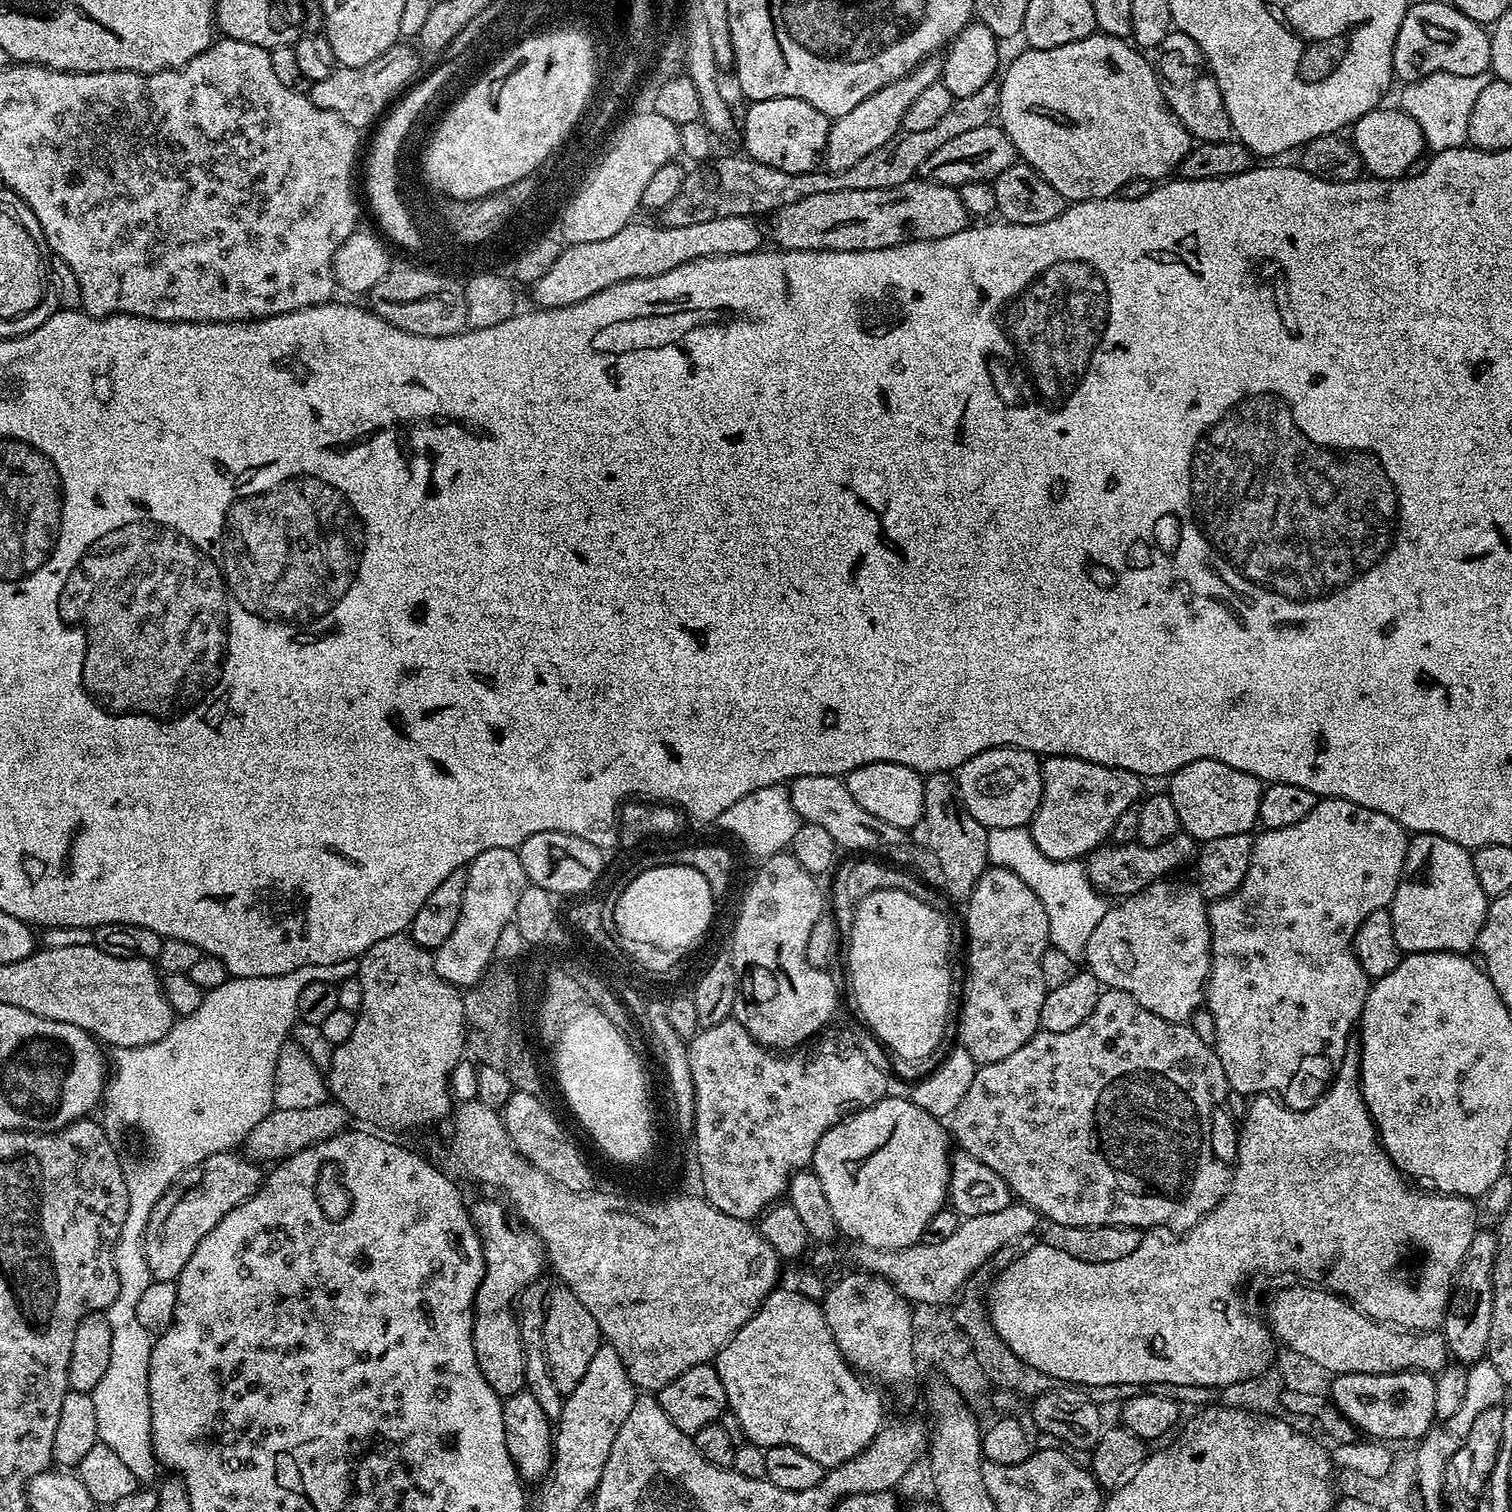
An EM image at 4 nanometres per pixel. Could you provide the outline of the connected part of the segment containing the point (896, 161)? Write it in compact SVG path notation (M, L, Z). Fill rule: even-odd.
M993 78L975 94L953 99L950 111L931 130L897 135L896 139L886 142L886 146L866 154L866 158L859 162L854 162L854 166L850 166L850 170L845 172L817 170L790 174L786 170L774 170L774 166L766 166L747 154L713 159L703 166L693 167L696 169L693 172L691 169L685 175L682 190L678 190L678 198L674 198L674 202L670 202L662 210L663 223L667 226L694 226L698 222L710 222L710 218L760 218L763 217L763 212L775 214L790 202L802 202L802 198L810 198L810 194L826 194L838 190L886 190L890 186L902 186L902 182L913 179L919 173L922 162L926 162L926 158L930 158L934 150L946 146L950 138L958 138L958 134L966 134L978 126L993 123L999 106L1000 82Z

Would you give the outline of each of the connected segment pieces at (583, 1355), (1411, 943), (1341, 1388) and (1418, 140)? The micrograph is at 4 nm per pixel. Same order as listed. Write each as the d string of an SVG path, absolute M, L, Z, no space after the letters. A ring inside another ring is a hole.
M556 1286L553 1292L551 1289L544 1310L544 1349L552 1381L562 1394L570 1393L578 1386L586 1373L586 1366L601 1343L598 1322L594 1322L590 1310L586 1310L586 1306L578 1302L578 1298L569 1288Z
M1418 832L1409 839L1404 872L1398 882L1398 890L1394 890L1394 898L1390 905L1394 938L1398 938L1401 953L1471 953L1471 948L1473 951L1480 939L1480 931L1486 922L1489 903L1490 897L1482 890L1478 882L1478 874L1474 874L1474 862L1469 849L1458 846L1458 842L1450 842L1450 838L1442 838L1438 834Z
M1427 1372L1394 1374L1346 1374L1336 1376L1330 1384L1330 1399L1341 1414L1365 1437L1380 1442L1419 1441L1434 1425L1436 1384Z
M1399 107L1371 108L1362 118L1358 118L1350 128L1352 145L1358 150L1365 169L1377 180L1399 180L1417 167L1416 159L1426 152L1424 135L1418 130L1418 122L1410 118Z

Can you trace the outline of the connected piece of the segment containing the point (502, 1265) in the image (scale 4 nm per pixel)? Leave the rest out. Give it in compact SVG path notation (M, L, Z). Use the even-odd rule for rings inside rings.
M480 1200L476 1205L471 1205L470 1215L472 1224L476 1227L477 1232L480 1234L480 1245L484 1248L484 1277L480 1283L479 1290L476 1291L476 1302L474 1305L474 1315L472 1318L472 1341L474 1342L474 1354L478 1358L478 1366L482 1370L482 1378L486 1378L486 1382L490 1382L490 1390L494 1390L501 1398L507 1398L525 1391L524 1387L524 1347L520 1341L520 1325L518 1323L517 1313L514 1311L514 1305L517 1303L518 1297L529 1284L537 1279L536 1276L543 1268L546 1268L546 1253L544 1245L540 1243L539 1236L535 1232L529 1230L527 1227L519 1226L515 1228L514 1225L508 1221L508 1216L504 1213L504 1208L500 1204L495 1204L492 1200Z

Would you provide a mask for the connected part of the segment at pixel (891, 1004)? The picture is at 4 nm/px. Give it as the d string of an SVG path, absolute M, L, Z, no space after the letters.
M874 890L858 906L852 923L852 933L846 938L846 964L848 976L852 979L852 996L856 999L856 1008L860 1016L872 1027L872 1032L892 1052L897 1052L904 1060L924 1060L944 1040L944 1031L948 1028L948 1011L952 1008L952 968L948 965L948 919L943 912L918 902L912 892L906 890Z

